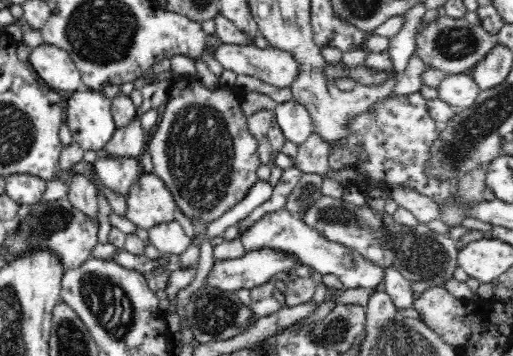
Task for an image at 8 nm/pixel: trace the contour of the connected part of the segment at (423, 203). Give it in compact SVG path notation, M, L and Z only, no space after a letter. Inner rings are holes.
M395 187L393 191L387 190L389 197L393 198L399 206L408 209L417 219L417 223L426 225L439 218L440 205L433 202L429 197L412 191Z

